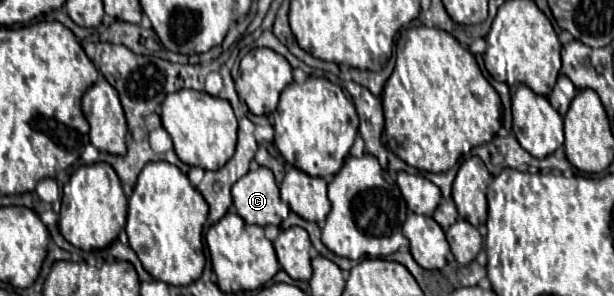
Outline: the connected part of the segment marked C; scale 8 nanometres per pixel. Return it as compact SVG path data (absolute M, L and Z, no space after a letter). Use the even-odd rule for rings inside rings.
M259 167L243 175L233 187L231 197L237 213L255 225L281 225L289 215L289 205L281 201L279 187L275 183L273 171Z

